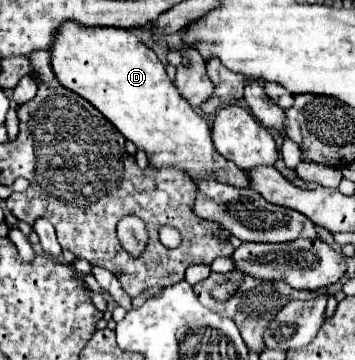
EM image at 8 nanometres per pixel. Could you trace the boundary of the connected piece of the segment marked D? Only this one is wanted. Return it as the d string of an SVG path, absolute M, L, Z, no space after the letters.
M68 21L58 29L50 53L50 63L58 81L66 89L94 103L94 107L126 139L130 139L138 149L144 149L148 155L148 167L176 167L190 175L198 189L194 215L218 223L240 241L282 243L298 237L316 237L314 223L302 213L272 205L254 189L236 189L216 181L214 145L206 119L202 119L176 91L162 61L130 29L84 27Z

